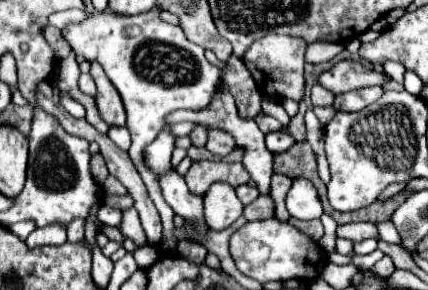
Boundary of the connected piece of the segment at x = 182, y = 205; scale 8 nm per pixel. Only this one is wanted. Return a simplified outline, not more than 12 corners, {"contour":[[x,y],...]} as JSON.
{"contour":[[174,168],[160,176],[166,204],[192,220],[200,234],[208,230],[202,218],[202,196],[188,192]]}

